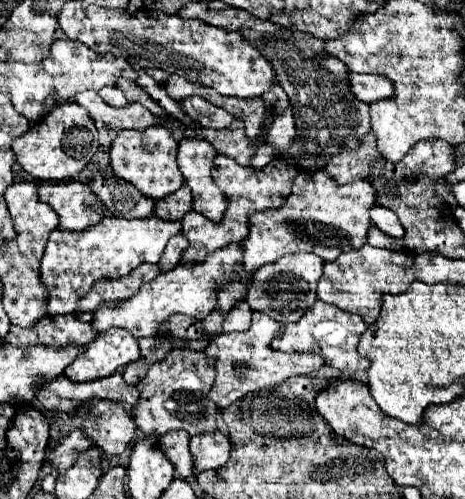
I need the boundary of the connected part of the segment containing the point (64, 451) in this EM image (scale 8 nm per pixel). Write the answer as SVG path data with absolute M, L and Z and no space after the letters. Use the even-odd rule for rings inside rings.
M76 429L76 431L72 431L70 435L66 435L66 437L54 447L52 465L54 465L58 471L64 471L64 469L68 469L68 467L74 463L76 455L78 455L82 449L88 449L88 447L92 447L92 441L90 441L80 429Z

